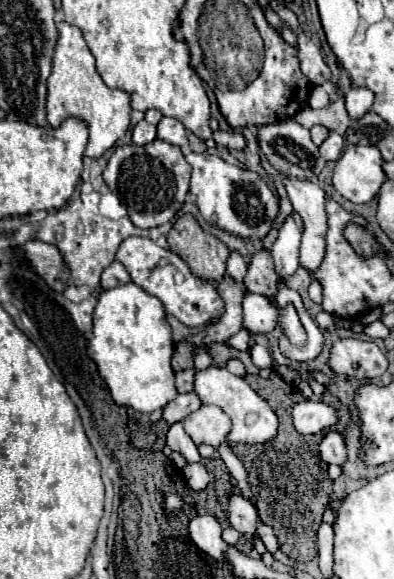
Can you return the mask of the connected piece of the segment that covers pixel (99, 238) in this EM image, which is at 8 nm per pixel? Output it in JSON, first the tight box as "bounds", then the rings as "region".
{"bounds":[38,192,156,290],"region":[[[98,192],[82,194],[74,200],[70,200],[70,204],[66,204],[66,208],[58,208],[56,212],[50,212],[38,230],[38,240],[60,248],[64,262],[70,268],[70,280],[68,280],[70,286],[88,284],[88,286],[92,286],[92,290],[96,290],[100,286],[102,270],[114,262],[116,250],[124,238],[134,236],[134,234],[148,236],[148,238],[156,236],[156,230],[140,230],[130,222],[130,218],[122,218],[122,220],[104,218],[98,212],[98,202],[100,202]]]}

